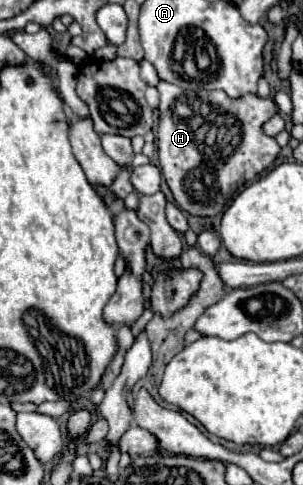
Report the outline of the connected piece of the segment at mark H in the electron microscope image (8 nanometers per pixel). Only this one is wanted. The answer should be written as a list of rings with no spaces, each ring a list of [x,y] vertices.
[[[159,81],[157,91],[159,91],[159,107],[157,107],[159,165],[179,209],[199,217],[213,217],[221,213],[237,191],[243,191],[247,183],[255,181],[277,159],[281,151],[279,143],[273,137],[263,133],[263,123],[277,113],[277,105],[273,97],[263,99],[259,95],[247,93],[243,97],[233,99],[233,97],[227,97],[227,93],[223,93],[221,89],[185,91],[185,89],[179,89],[179,85],[173,85],[167,81]]]

